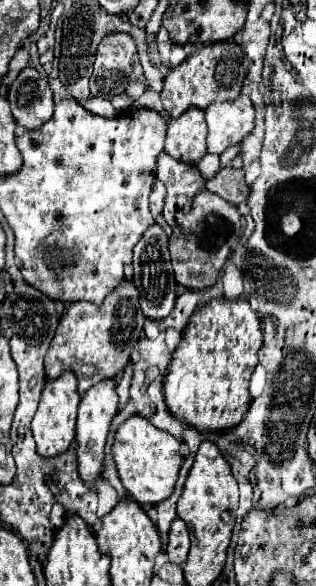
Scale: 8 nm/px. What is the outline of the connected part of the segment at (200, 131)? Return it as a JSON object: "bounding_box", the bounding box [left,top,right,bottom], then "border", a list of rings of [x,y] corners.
{"bounding_box":[164,107,206,163],"border":[[[190,107],[184,115],[170,121],[164,151],[182,163],[196,163],[206,155],[204,111]]]}

